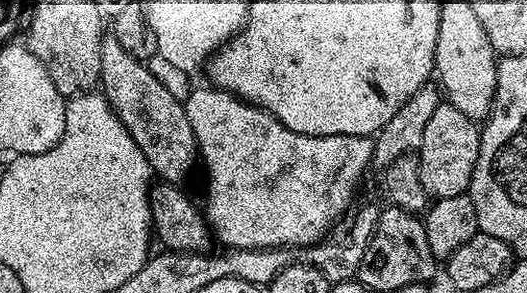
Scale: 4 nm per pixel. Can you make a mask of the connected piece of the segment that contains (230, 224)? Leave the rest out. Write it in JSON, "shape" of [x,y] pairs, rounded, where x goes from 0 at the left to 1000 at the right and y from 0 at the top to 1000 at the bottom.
{"shape":[[[389,294],[389,300],[366,297],[357,317],[357,331],[349,341],[349,372],[353,375],[353,403],[361,403],[361,444],[368,444],[368,471],[372,474],[372,515],[376,522],[378,556],[387,560],[387,601],[395,611],[395,710],[391,696],[391,734],[395,741],[395,775],[402,782],[408,816],[417,819],[427,850],[436,846],[535,846],[541,853],[552,853],[552,846],[564,846],[564,853],[575,853],[590,836],[607,829],[617,805],[624,802],[639,775],[638,747],[658,717],[660,706],[666,713],[670,706],[668,679],[676,669],[676,638],[683,628],[683,611],[691,601],[691,584],[700,584],[706,553],[706,495],[708,481],[696,464],[666,464],[664,457],[634,457],[632,464],[583,464],[581,457],[565,457],[558,444],[550,444],[543,430],[535,430],[535,416],[528,416],[528,403],[520,403],[505,375],[495,369],[484,369],[482,358],[471,355],[467,345],[457,341],[455,331],[436,321],[435,314],[425,314],[417,300],[406,300],[400,294]]]}

